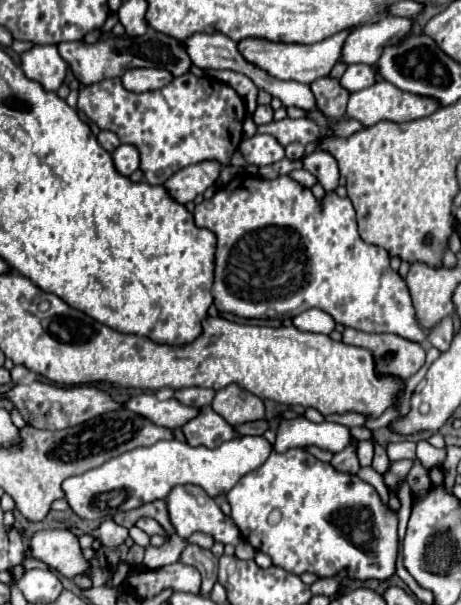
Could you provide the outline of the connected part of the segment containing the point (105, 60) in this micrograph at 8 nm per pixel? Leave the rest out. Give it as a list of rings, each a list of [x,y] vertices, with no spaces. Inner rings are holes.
[[[152,28],[140,38],[106,36],[94,44],[60,42],[58,50],[60,50],[60,56],[70,64],[76,78],[86,86],[92,82],[100,82],[104,78],[122,76],[124,70],[128,70],[128,68],[162,68],[162,70],[168,70],[174,78],[188,74],[192,68],[192,60],[188,58],[186,46],[180,40],[164,36]]]

